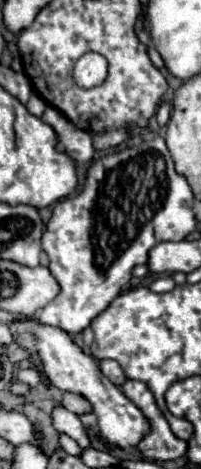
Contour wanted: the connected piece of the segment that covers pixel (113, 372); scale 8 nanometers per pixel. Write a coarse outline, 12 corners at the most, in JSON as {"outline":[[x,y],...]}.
{"outline":[[100,361],[100,371],[114,383],[126,381],[124,371],[116,361]]}

